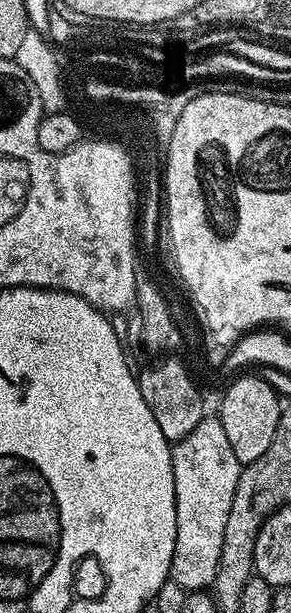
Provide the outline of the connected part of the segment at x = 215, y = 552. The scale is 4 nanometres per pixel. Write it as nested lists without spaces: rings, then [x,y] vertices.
[[[206,417],[199,421],[199,425],[195,425],[195,429],[191,429],[191,433],[187,433],[187,437],[183,437],[179,442],[172,444],[173,449],[173,472],[175,473],[175,553],[171,557],[171,569],[169,570],[169,578],[175,581],[175,585],[183,585],[183,589],[187,593],[194,591],[205,591],[212,588],[217,570],[221,564],[221,550],[223,549],[223,529],[227,529],[227,513],[231,513],[231,497],[235,497],[235,485],[239,485],[239,473],[242,469],[242,463],[235,457],[235,453],[231,450],[231,444],[227,441],[227,432],[223,429],[220,418]]]

